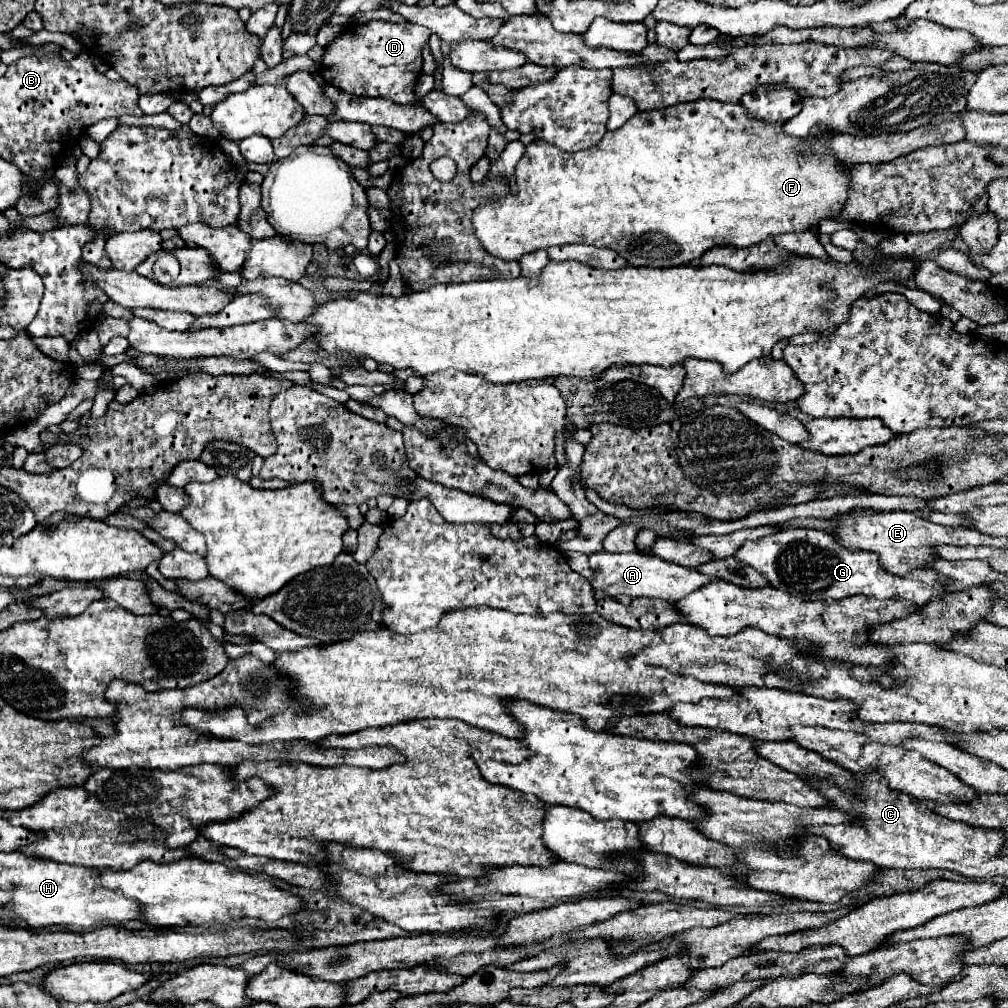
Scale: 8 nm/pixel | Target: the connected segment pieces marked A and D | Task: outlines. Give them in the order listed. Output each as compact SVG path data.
M594 552L588 556L590 568L594 576L590 578L590 584L596 590L602 590L604 594L616 598L616 596L648 596L648 598L662 598L662 600L680 600L682 596L694 592L696 588L708 584L714 580L714 576L704 576L692 568L684 568L678 564L670 564L666 560L658 560L654 556L642 554L642 552L628 552L628 554L614 554L614 552Z
M370 20L368 24L356 24L342 30L334 42L330 42L324 50L320 74L326 84L334 84L342 88L342 92L354 96L368 96L368 98L386 98L394 100L396 104L418 104L414 96L414 84L422 72L422 50L428 46L428 28L412 24L412 22L386 22L386 20Z

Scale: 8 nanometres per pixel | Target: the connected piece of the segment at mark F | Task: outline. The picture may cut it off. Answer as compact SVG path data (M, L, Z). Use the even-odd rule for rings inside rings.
M696 100L696 102L686 102L686 104L676 104L670 108L660 108L654 112L638 112L632 116L618 132L606 132L602 140L580 152L562 152L560 148L546 144L544 140L534 140L526 146L526 152L515 167L514 179L518 187L518 192L508 192L504 198L494 198L492 202L482 200L482 204L476 208L472 216L474 224L474 234L478 236L482 248L486 252L502 258L502 260L520 260L524 254L530 254L540 248L550 248L556 244L594 244L600 248L612 248L616 250L622 258L626 258L632 266L650 266L650 268L670 268L670 266L682 266L692 260L698 260L702 252L716 244L732 244L738 248L746 248L752 244L758 244L766 240L768 236L778 236L784 232L802 232L810 230L818 220L834 216L842 204L848 198L848 178L846 178L846 168L838 164L832 156L802 156L798 152L798 146L802 142L812 142L820 136L828 136L828 132L822 132L822 128L812 130L814 136L808 140L798 140L792 136L786 136L782 132L782 124L764 124L760 120L750 120L746 116L746 110L742 104L728 104L728 102L718 102L718 100Z

